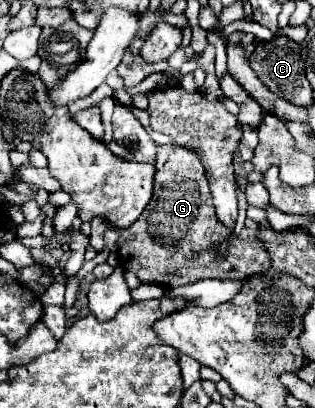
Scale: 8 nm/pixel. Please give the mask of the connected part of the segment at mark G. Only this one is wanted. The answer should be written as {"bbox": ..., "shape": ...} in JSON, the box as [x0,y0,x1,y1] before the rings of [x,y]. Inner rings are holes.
{"bbox":[117,144,271,288],"shape":[[[171,144],[159,146],[155,168],[153,200],[131,228],[121,230],[117,242],[123,268],[131,270],[141,282],[155,282],[165,288],[191,284],[203,278],[243,280],[251,274],[265,274],[271,268],[269,252],[257,238],[259,224],[255,220],[247,218],[243,232],[235,238],[231,230],[217,222],[205,168],[195,151]],[[225,238],[231,240],[229,250],[215,252],[213,244]]]}

